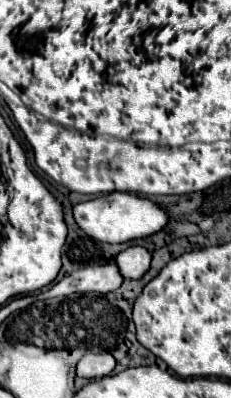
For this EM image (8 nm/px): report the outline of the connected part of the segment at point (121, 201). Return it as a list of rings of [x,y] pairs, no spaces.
[[[107,193],[97,199],[79,203],[73,207],[77,225],[93,239],[103,243],[127,243],[159,233],[169,223],[169,213],[151,199],[137,197],[133,193]]]

